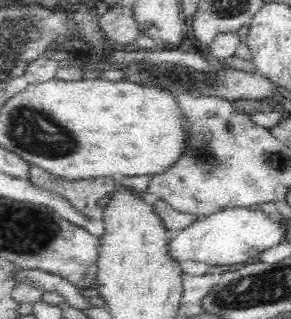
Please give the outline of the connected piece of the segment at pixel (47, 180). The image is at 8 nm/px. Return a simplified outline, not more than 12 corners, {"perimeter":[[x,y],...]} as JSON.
{"perimeter":[[34,164],[32,184],[67,198],[88,220],[103,220],[98,200],[113,191],[109,176],[60,178]]}

